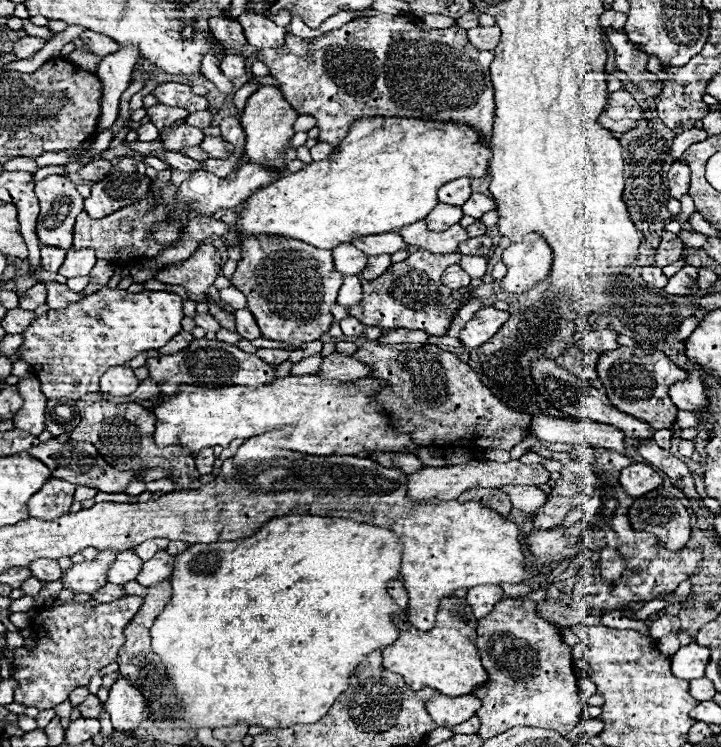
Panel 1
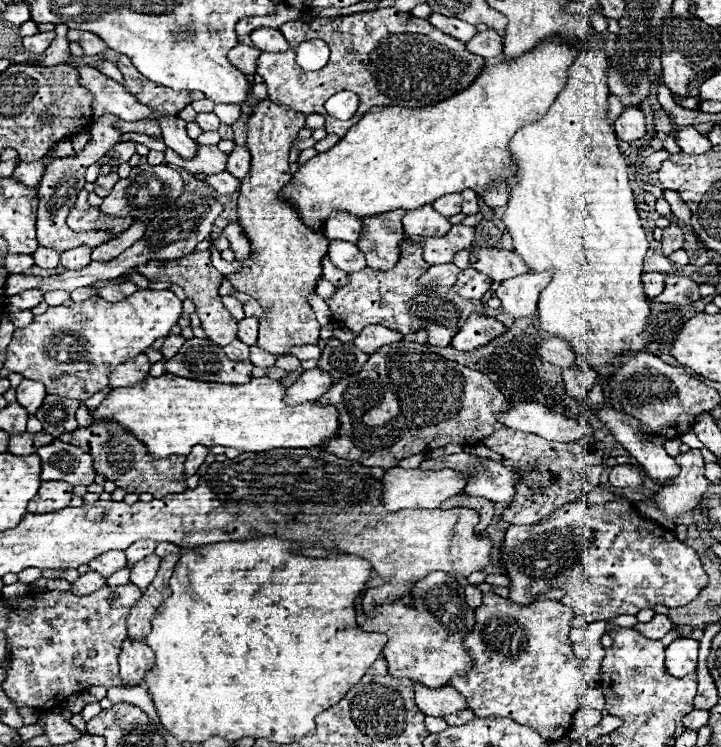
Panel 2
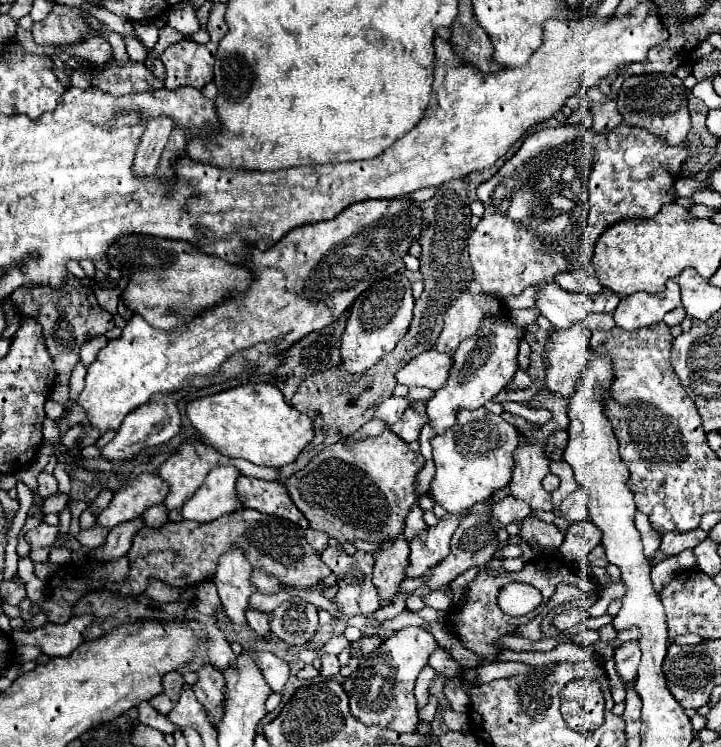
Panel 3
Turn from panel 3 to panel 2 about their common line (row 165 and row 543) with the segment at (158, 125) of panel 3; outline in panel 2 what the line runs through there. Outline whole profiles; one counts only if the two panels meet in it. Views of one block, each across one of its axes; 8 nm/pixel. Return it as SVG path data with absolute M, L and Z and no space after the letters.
M142 540L142 542L134 542L134 546L130 546L126 550L126 560L128 560L128 568L132 568L136 562L140 562L144 556L148 554L154 554L154 548L156 548L158 542L154 540Z

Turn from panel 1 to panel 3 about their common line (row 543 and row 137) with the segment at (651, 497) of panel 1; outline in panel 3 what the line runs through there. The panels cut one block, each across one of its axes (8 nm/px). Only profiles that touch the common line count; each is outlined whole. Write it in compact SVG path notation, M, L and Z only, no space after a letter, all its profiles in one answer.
M668 72L628 76L622 84L616 106L626 124L646 128L652 134L664 138L666 144L670 144L670 146L678 146L678 144L686 142L688 130L690 130L688 96L686 96L686 88L678 76L668 74Z

